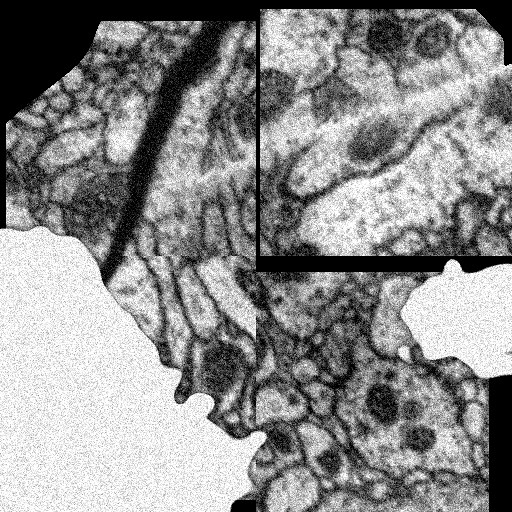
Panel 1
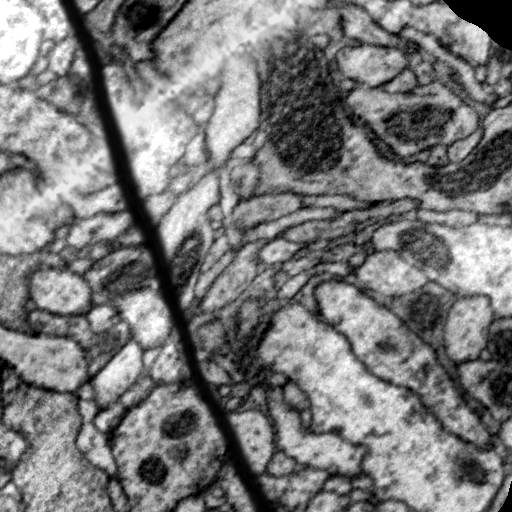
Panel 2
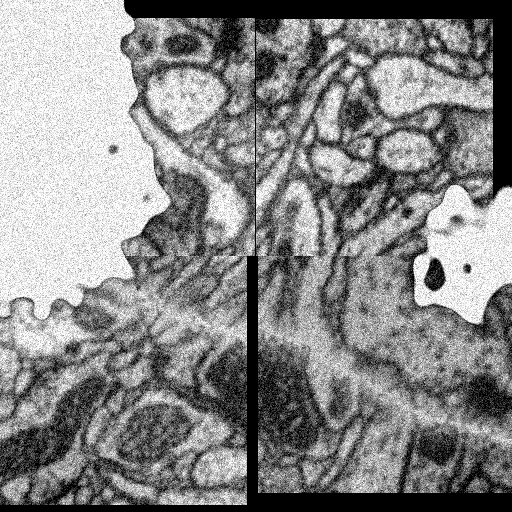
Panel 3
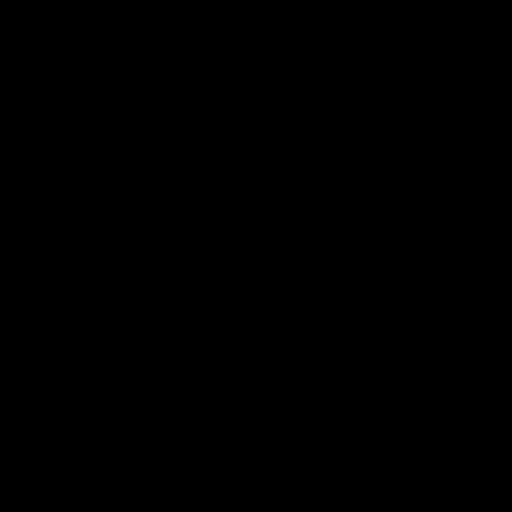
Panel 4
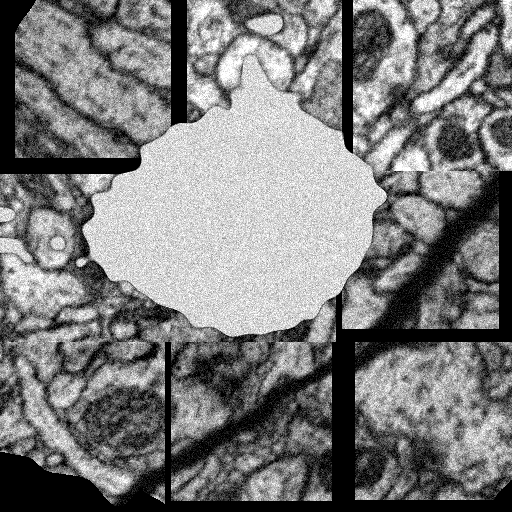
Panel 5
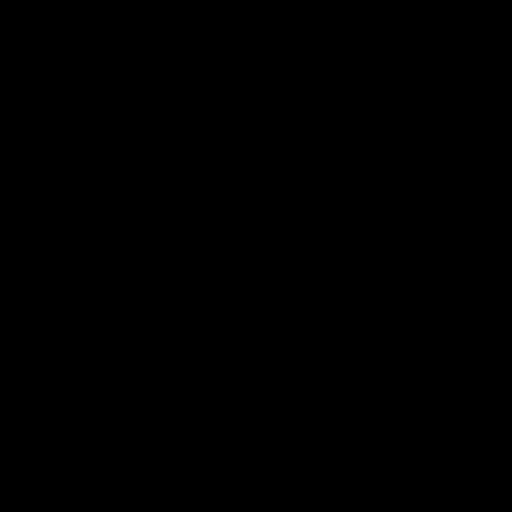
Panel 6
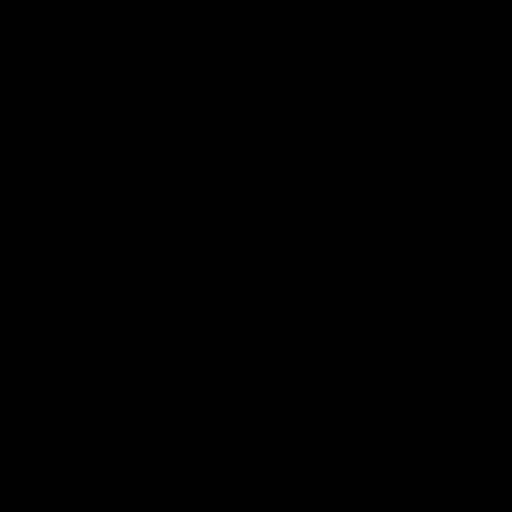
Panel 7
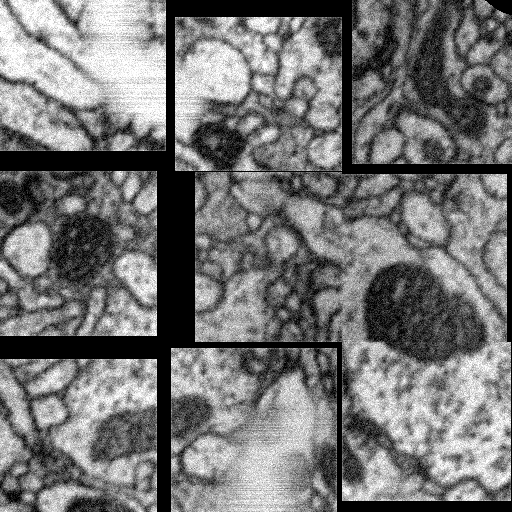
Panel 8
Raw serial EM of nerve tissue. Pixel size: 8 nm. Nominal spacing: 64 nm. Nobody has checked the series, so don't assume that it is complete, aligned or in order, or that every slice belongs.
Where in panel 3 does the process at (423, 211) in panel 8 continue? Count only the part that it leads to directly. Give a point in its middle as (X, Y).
(331, 164)

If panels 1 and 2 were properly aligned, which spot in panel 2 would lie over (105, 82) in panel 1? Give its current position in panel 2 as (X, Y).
(422, 30)

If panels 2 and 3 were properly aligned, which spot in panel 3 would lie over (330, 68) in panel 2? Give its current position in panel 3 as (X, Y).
(262, 439)

